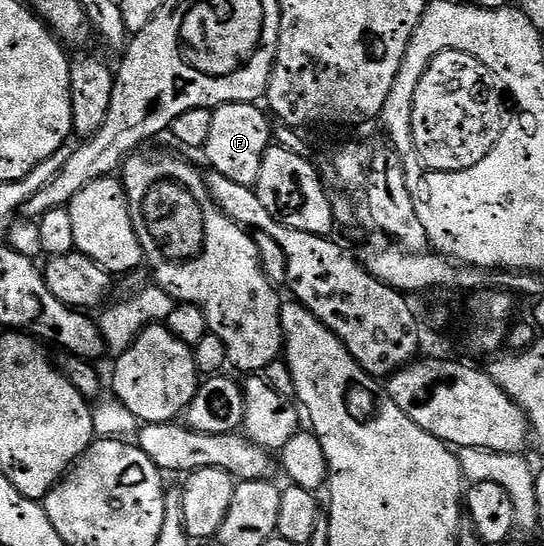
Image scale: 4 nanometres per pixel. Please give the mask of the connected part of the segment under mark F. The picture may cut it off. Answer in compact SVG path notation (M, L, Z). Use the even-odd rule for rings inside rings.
M223 103L211 113L213 125L205 148L205 156L211 162L210 170L229 177L229 181L237 181L237 185L255 187L258 184L261 161L273 143L272 120L268 112L260 107L255 103Z

